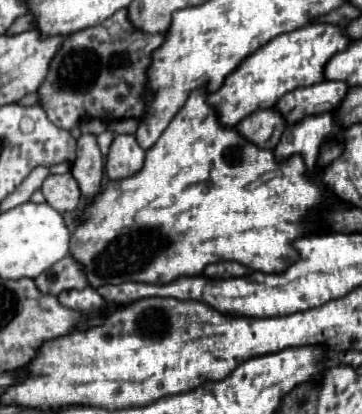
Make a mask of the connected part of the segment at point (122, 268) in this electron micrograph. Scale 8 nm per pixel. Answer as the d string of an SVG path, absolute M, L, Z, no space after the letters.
M201 87L201 89L195 89L195 93L189 93L183 109L179 109L179 113L173 117L169 127L161 133L159 141L151 149L147 149L143 169L139 173L123 179L123 181L109 181L105 185L105 189L95 195L95 201L91 201L91 205L87 205L87 209L81 211L81 215L77 217L77 227L71 231L71 249L69 249L69 253L71 253L71 257L75 257L75 261L79 261L83 265L83 273L85 273L85 277L87 277L87 281L93 289L97 289L99 285L109 285L109 283L119 285L123 281L167 285L167 283L171 283L173 279L177 279L181 275L201 275L203 269L211 263L233 261L233 259L241 265L247 265L253 271L279 273L289 263L299 259L297 251L291 245L295 241L295 237L305 237L305 235L311 235L313 231L317 231L313 225L309 225L305 221L305 217L311 211L321 211L325 207L327 207L327 197L323 193L323 187L317 185L315 181L307 179L305 163L299 155L291 155L283 161L277 161L273 151L257 149L253 143L243 139L233 127L221 127L215 109L207 103L207 91Z

